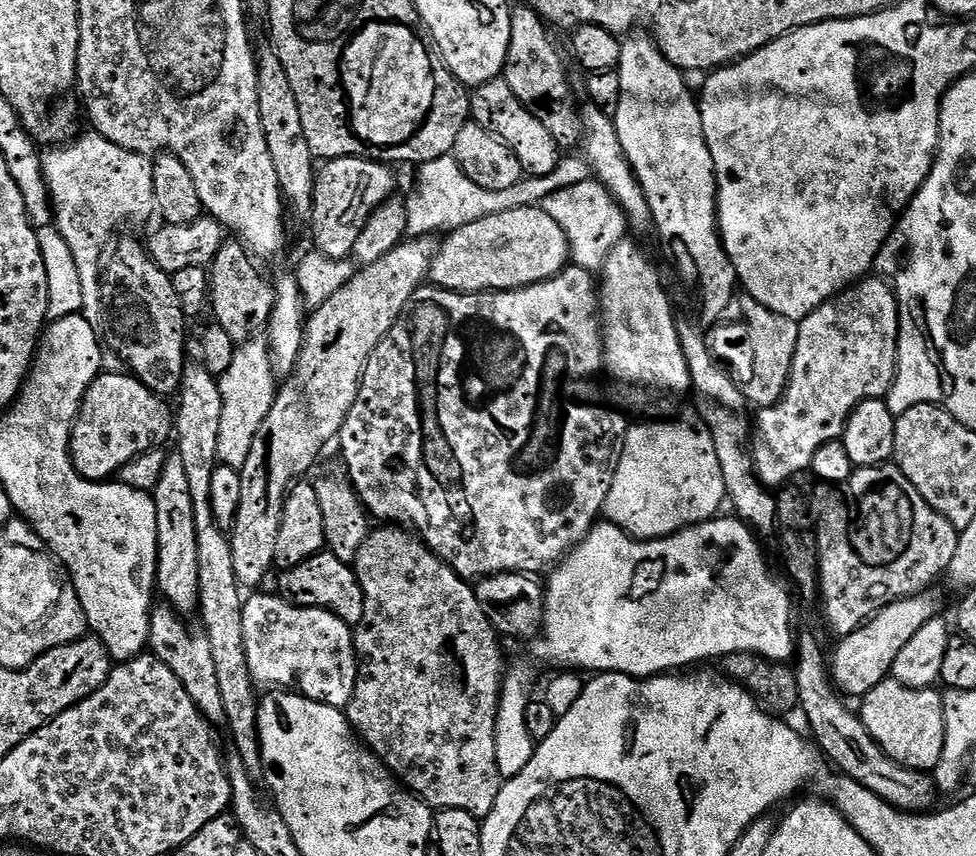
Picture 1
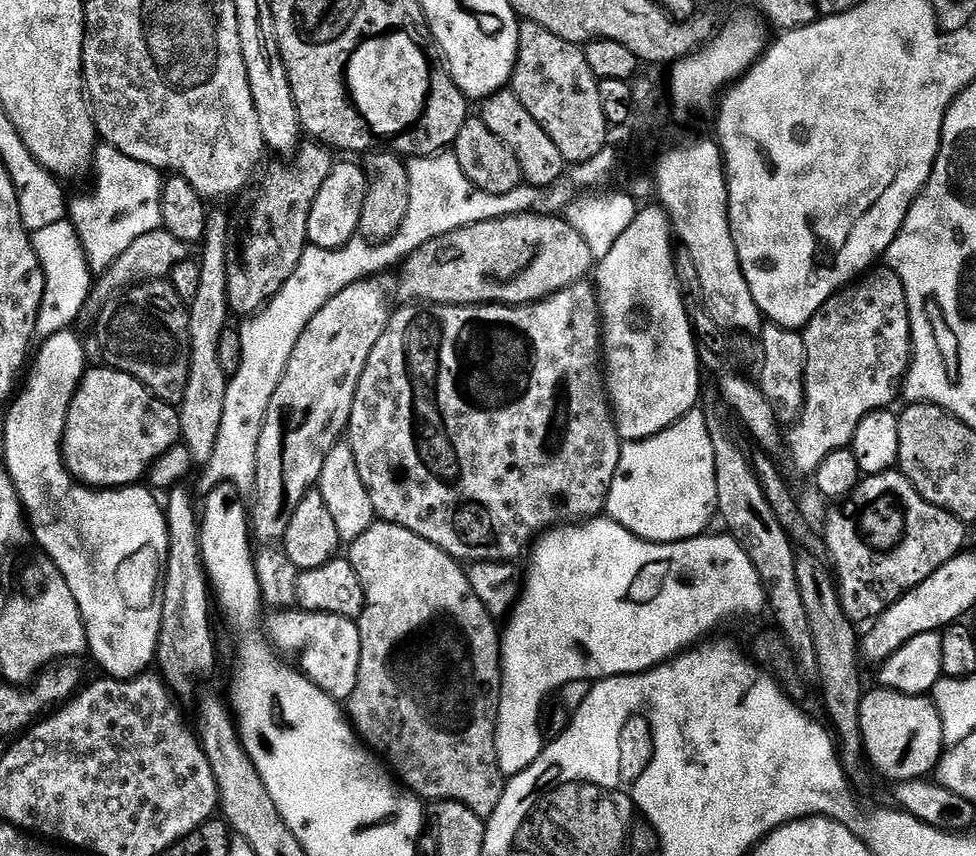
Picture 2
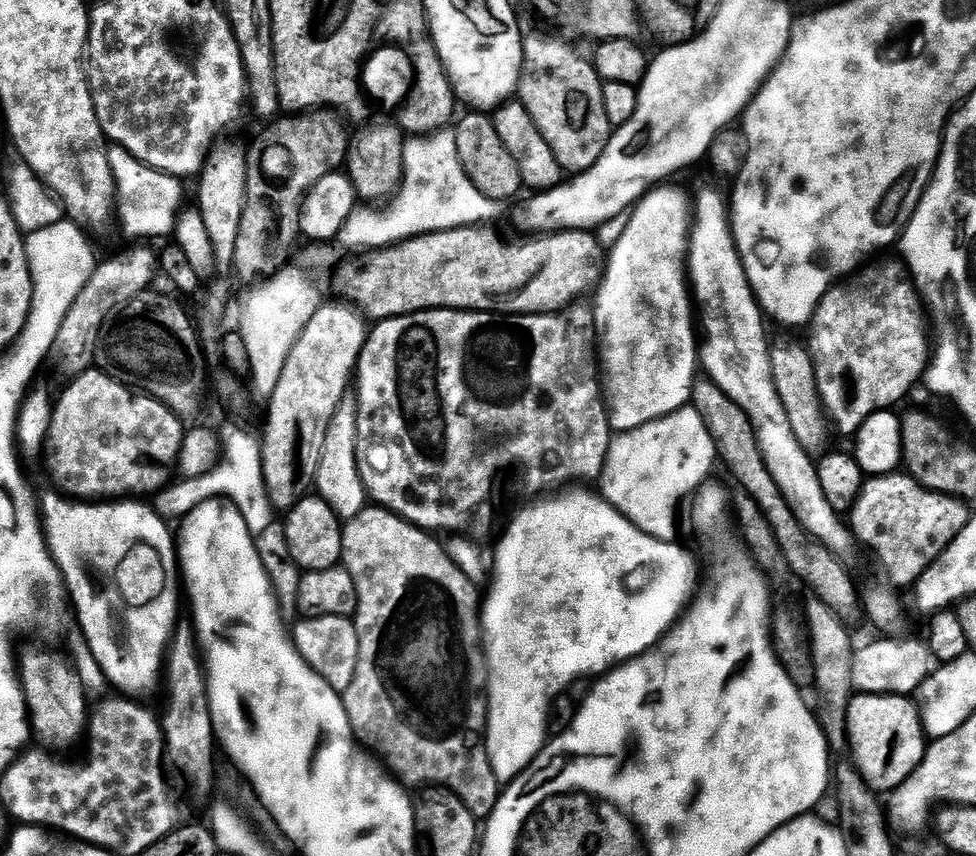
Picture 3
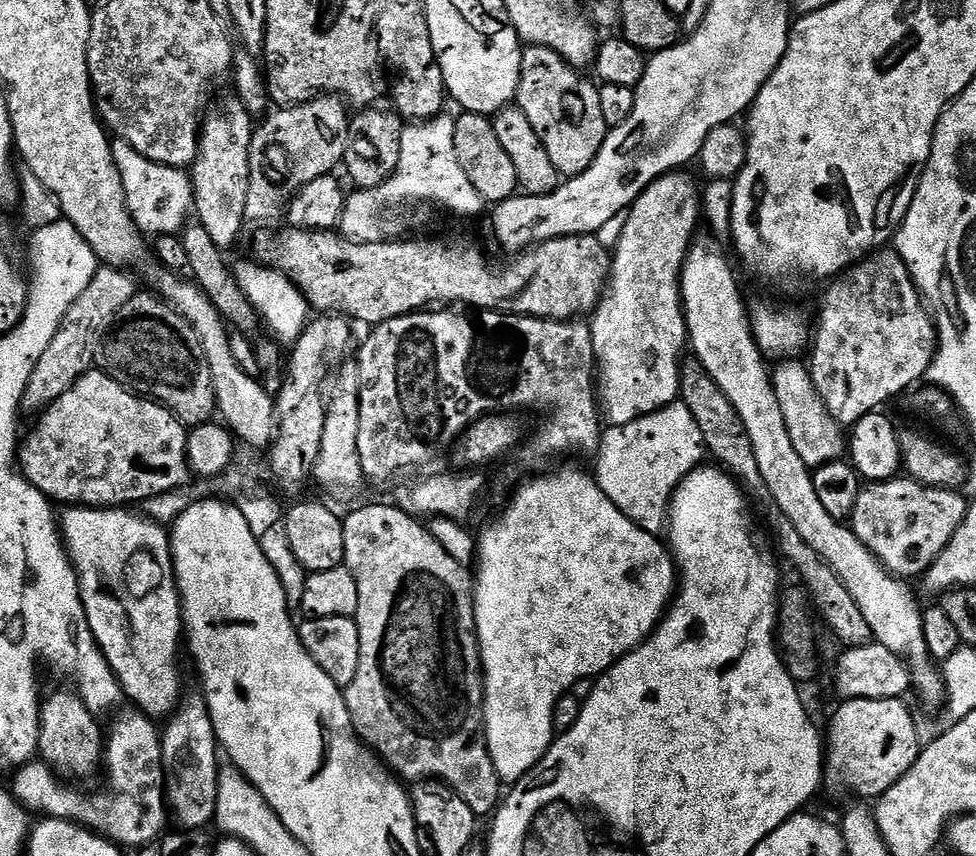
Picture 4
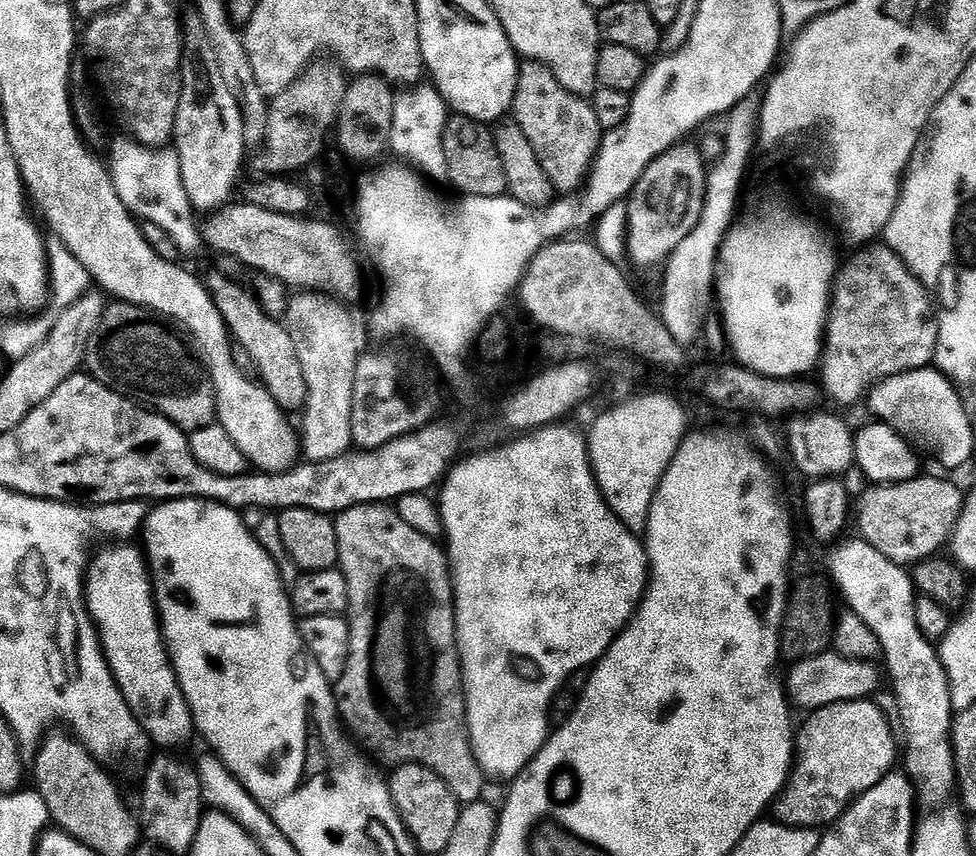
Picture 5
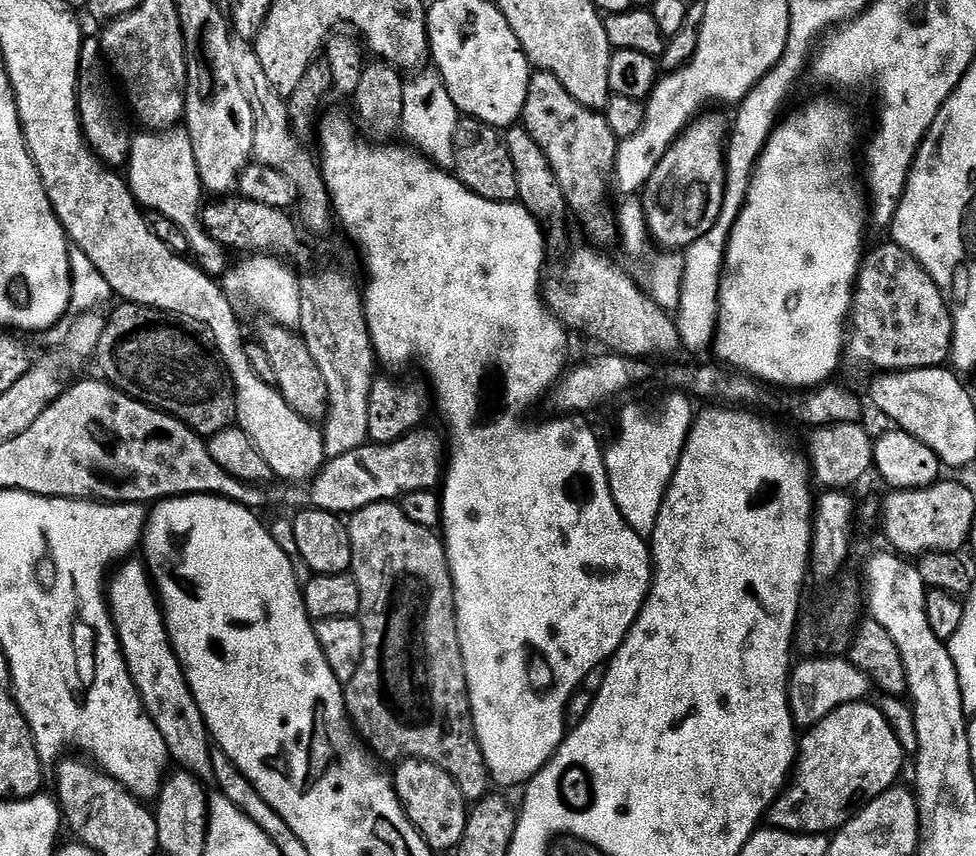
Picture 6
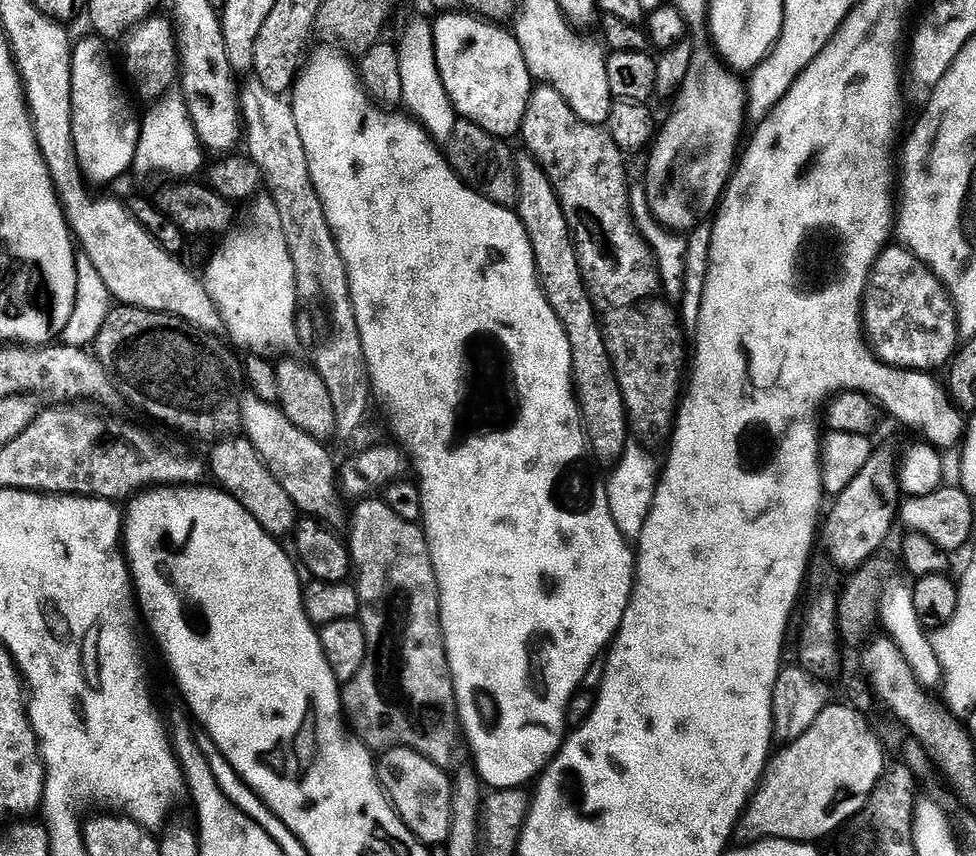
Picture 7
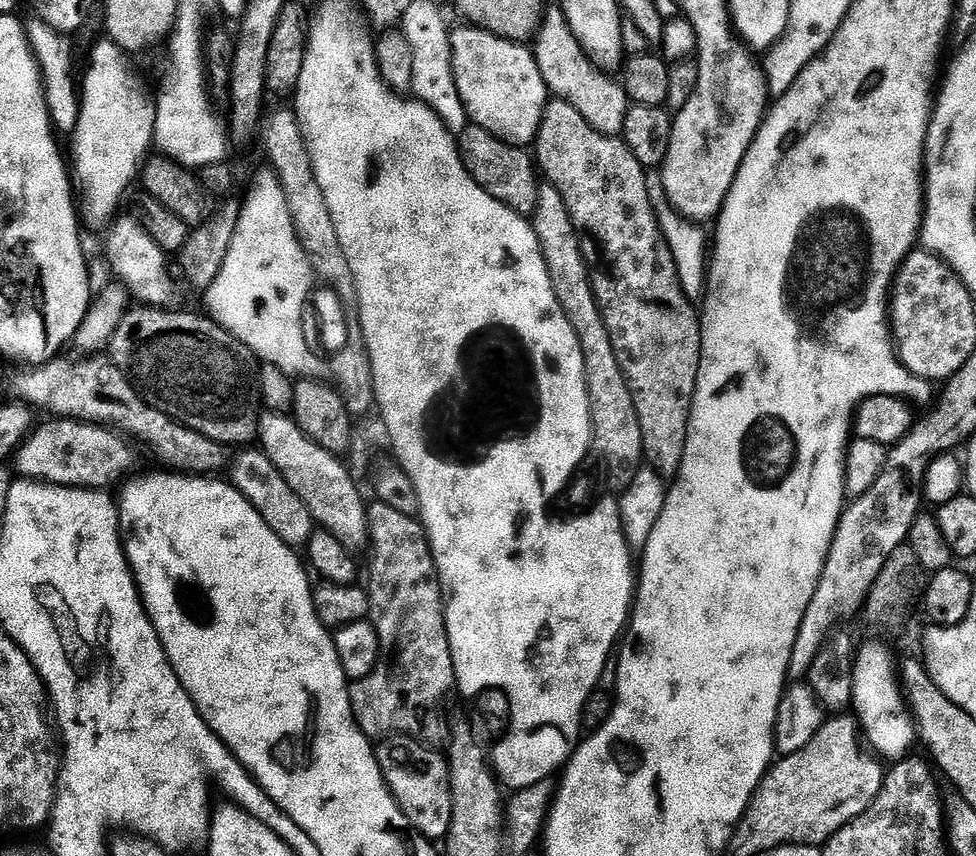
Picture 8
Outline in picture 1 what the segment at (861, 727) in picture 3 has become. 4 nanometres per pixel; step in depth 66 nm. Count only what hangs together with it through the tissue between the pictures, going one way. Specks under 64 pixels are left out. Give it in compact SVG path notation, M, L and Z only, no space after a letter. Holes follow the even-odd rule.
M889 678L862 698L858 715L866 730L894 762L904 768L931 773L942 758L944 749L944 697L935 687L907 688Z

